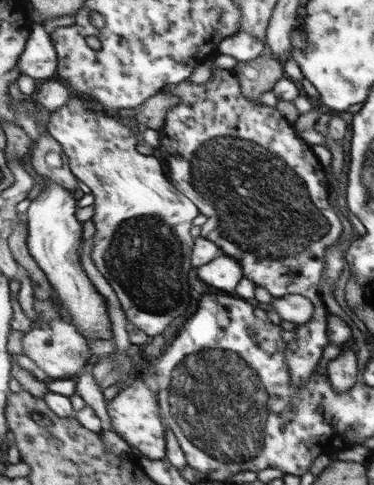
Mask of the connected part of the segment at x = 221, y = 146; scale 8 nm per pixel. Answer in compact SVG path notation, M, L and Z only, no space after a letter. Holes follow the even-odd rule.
M217 69L213 80L196 84L187 80L178 85L166 87L163 91L182 97L182 103L169 110L167 122L161 133L159 149L167 173L174 184L191 200L194 200L202 214L209 220L202 226L201 236L217 242L227 254L235 256L243 264L245 278L256 286L268 290L273 298L287 294L299 294L309 298L315 306L315 313L305 323L298 323L292 331L297 336L287 343L287 368L291 370L290 386L300 390L309 383L323 349L329 344L327 338L327 306L317 296L317 284L321 280L323 252L343 232L339 218L327 204L329 180L325 178L323 166L307 146L303 138L297 138L291 124L275 110L275 107L255 104L245 96L241 78L233 69ZM281 226L285 226L285 238L281 238Z

